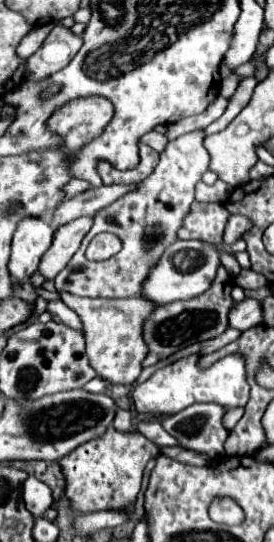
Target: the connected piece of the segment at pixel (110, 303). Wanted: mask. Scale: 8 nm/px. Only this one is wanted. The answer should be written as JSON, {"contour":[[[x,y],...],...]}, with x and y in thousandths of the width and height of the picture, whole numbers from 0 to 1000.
{"contour":[[[223,541],[223,555],[245,559],[310,600],[318,659],[332,677],[412,710],[478,710],[515,688],[515,670],[536,659],[536,637],[522,629],[522,596],[566,574],[566,559],[529,548],[471,552],[318,552],[259,541]]]}

